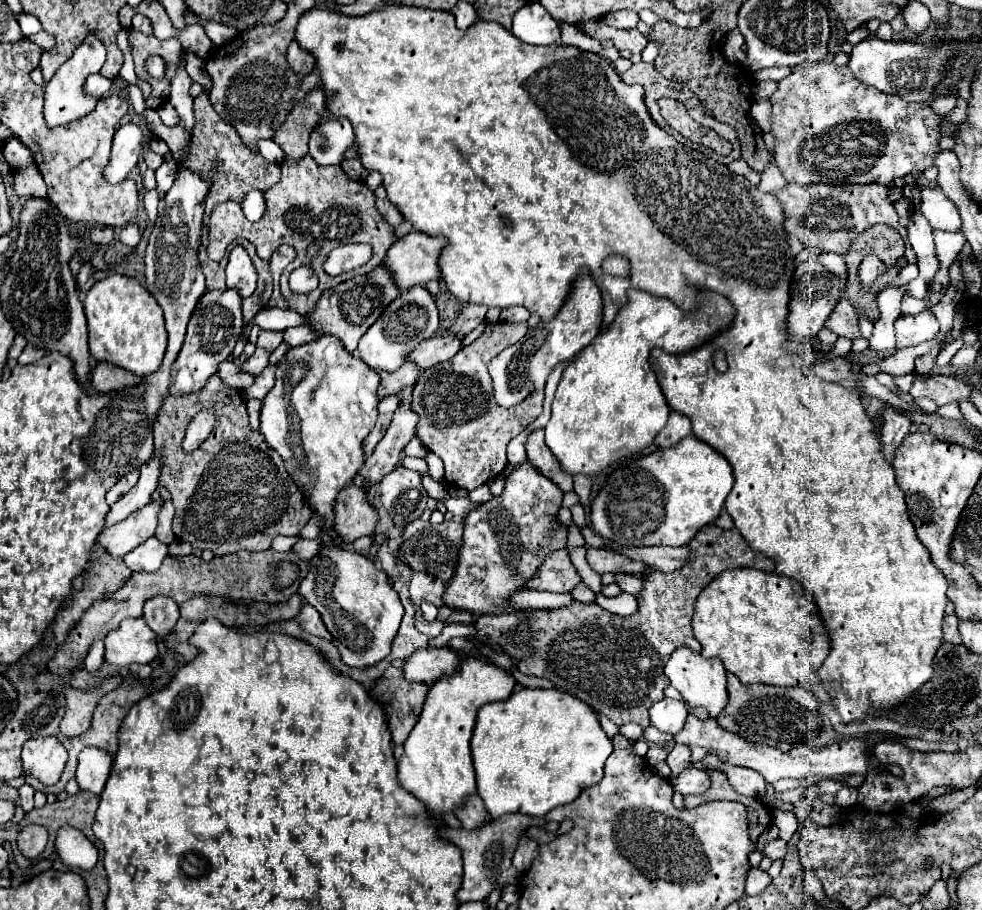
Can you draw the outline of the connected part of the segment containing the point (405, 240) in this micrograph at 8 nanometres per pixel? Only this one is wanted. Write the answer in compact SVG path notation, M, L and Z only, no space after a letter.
M411 231L391 245L385 265L393 271L393 277L397 277L397 285L409 291L415 285L441 279L439 257L445 245L447 241L441 237Z

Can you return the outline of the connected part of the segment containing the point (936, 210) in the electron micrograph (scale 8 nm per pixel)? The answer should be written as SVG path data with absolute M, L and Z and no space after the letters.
M939 185L921 187L921 203L913 211L923 215L933 229L941 231L961 229L961 217L957 215L957 207L945 197Z

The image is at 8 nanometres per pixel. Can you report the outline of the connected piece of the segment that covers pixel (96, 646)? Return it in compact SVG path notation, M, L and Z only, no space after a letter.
M103 641L93 643L93 647L91 647L89 655L85 657L85 669L87 669L89 673L95 673L95 671L103 665L103 651L105 651Z

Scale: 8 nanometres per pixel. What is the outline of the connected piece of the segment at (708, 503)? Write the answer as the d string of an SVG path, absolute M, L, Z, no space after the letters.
M689 435L685 441L677 443L677 447L661 449L651 455L625 461L627 461L625 467L619 465L611 471L607 483L603 485L591 507L591 525L595 533L599 533L605 541L613 541L617 545L621 543L637 543L633 547L687 545L701 527L717 519L735 483L729 461L723 455L719 455L719 451L699 441L695 435Z

